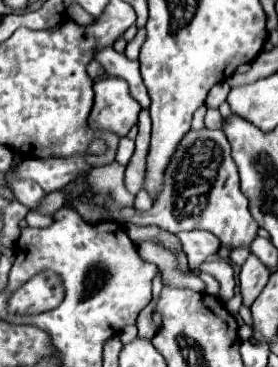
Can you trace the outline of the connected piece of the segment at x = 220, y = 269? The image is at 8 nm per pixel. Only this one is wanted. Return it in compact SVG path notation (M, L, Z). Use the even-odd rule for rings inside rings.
M204 261L202 271L214 275L214 279L220 283L220 299L222 301L230 301L234 297L234 271L230 267L230 263L226 261Z

